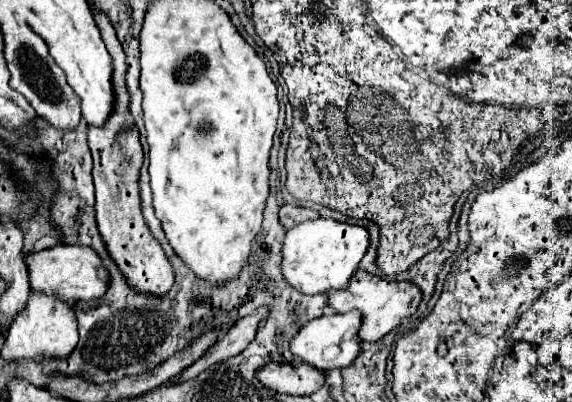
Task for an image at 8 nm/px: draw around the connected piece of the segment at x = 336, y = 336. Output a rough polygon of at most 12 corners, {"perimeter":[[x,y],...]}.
{"perimeter":[[360,310],[314,318],[290,350],[324,372],[360,354]]}

